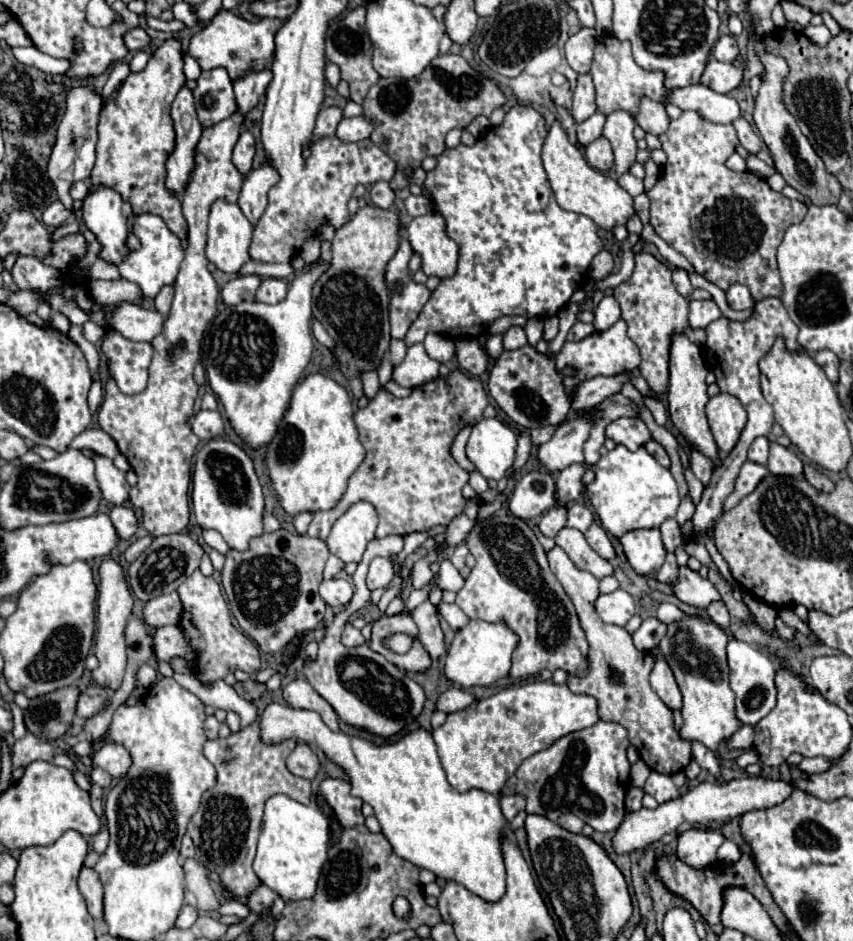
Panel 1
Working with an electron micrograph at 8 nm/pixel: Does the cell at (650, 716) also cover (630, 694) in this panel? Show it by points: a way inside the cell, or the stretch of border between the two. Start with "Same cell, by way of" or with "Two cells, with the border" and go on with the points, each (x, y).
Same cell, by way of (635, 707)

